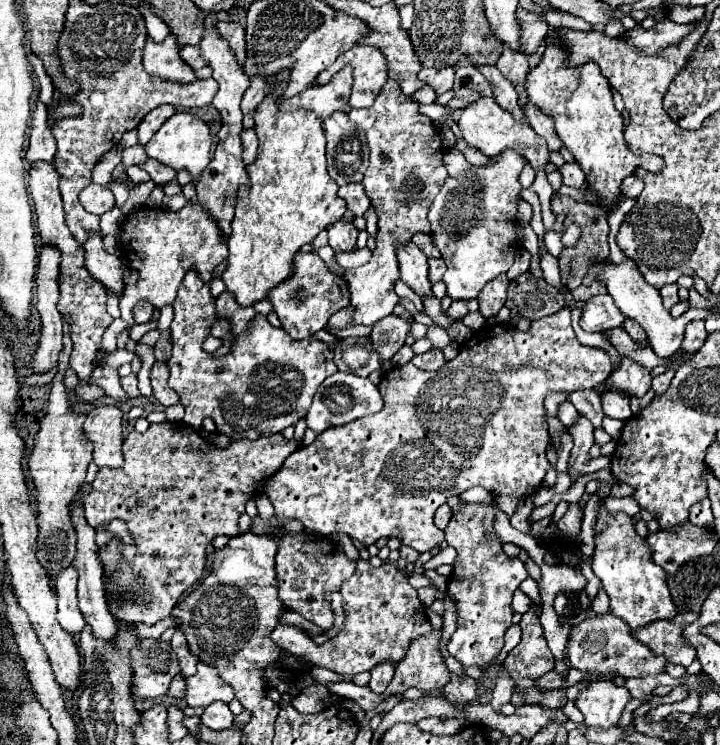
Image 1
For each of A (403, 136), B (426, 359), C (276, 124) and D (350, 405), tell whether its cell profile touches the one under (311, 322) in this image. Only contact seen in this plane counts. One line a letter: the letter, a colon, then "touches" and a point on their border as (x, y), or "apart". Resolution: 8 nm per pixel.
A: touches (347, 287)
B: apart
C: touches (286, 277)
D: apart

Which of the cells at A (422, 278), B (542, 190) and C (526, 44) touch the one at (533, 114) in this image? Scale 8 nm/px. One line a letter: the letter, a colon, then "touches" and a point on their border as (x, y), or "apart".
A: apart
B: touches (539, 135)
C: apart

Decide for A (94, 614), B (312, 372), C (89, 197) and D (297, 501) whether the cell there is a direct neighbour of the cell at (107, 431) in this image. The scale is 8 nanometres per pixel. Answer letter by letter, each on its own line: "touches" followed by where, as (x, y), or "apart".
A: touches (91, 525)
B: touches (255, 438)
C: apart
D: touches (281, 466)

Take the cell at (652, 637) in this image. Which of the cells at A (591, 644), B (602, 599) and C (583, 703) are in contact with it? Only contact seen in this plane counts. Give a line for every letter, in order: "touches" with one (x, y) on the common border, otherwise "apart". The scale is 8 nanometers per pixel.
A: touches (650, 647)
B: apart
C: apart

